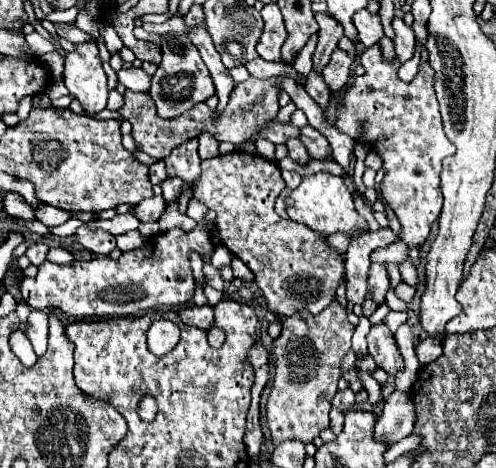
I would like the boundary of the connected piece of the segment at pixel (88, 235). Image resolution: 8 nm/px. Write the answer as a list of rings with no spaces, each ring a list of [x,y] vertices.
[[[81,225],[77,229],[77,241],[85,249],[89,249],[89,251],[93,251],[97,255],[109,255],[115,249],[115,235],[111,235],[107,231],[101,231],[101,229],[91,231],[85,225]]]

